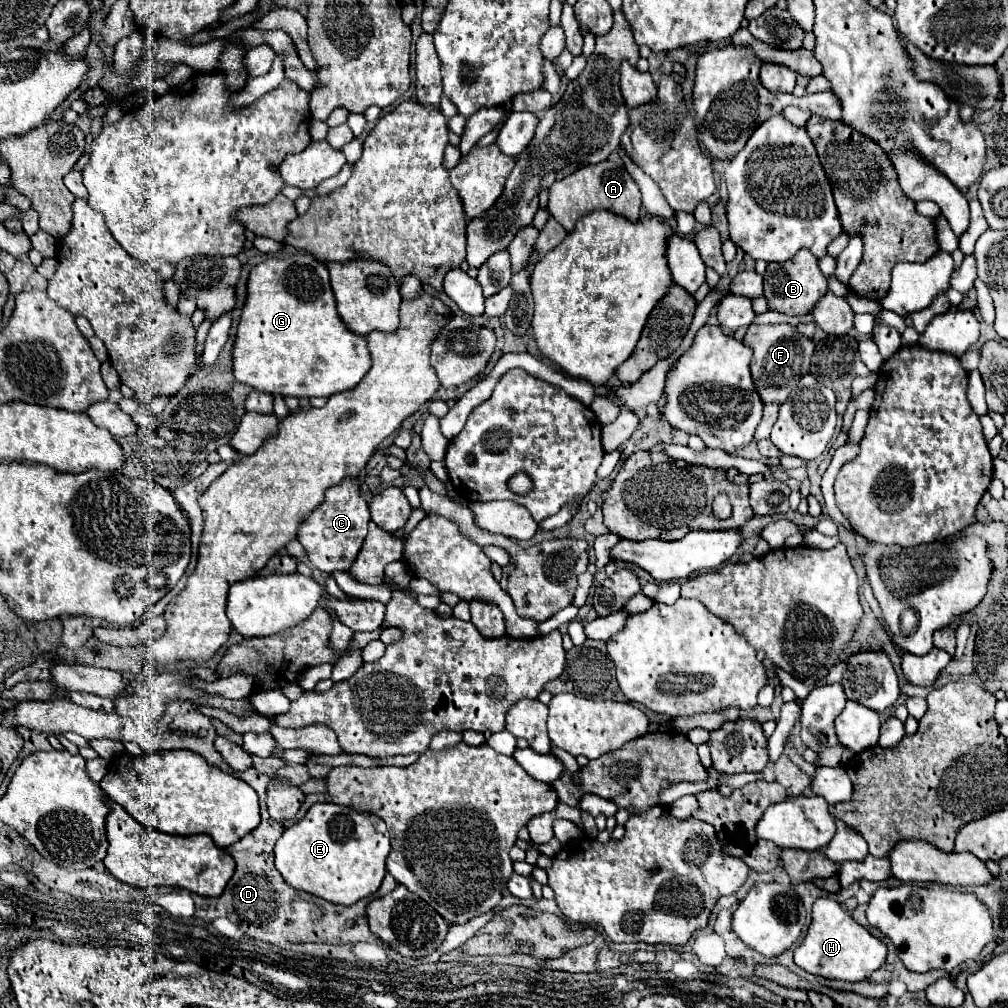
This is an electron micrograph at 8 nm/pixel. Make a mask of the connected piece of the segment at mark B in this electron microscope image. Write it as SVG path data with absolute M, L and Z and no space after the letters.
M802 248L794 258L786 260L786 264L768 264L764 272L764 296L770 302L770 310L784 312L788 316L804 316L814 304L828 292L828 280L818 268L818 258Z

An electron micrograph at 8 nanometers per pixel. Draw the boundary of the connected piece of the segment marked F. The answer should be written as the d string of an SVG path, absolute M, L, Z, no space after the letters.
M750 324L744 336L744 344L754 350L750 368L752 368L752 378L758 388L758 394L762 396L762 402L782 404L792 392L792 388L798 384L798 380L804 374L808 374L814 342L804 334L800 334L790 324Z

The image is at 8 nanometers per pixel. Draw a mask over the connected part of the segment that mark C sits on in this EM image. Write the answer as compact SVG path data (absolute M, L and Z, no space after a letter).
M348 476L348 480L342 480L340 484L334 484L326 490L324 502L314 512L310 512L310 516L306 516L298 528L296 540L304 546L312 568L318 568L326 574L332 574L336 570L348 572L362 548L368 522L370 512L366 500L360 494L360 478Z

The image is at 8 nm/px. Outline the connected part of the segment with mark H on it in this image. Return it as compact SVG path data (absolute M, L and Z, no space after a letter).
M818 898L812 908L812 922L804 942L794 950L794 962L816 976L858 982L870 978L886 960L886 944L860 926L848 910L830 898Z

